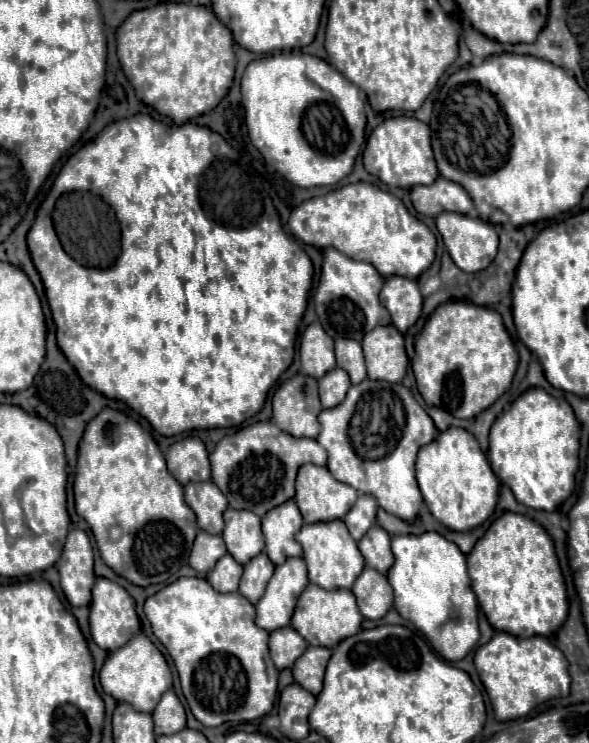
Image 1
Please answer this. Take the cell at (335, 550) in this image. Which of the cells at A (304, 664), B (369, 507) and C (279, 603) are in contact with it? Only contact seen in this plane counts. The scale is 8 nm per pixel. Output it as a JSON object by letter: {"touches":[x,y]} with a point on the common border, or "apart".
{"A":"apart","B":{"touches":[348,532]},"C":{"touches":[306,569]}}

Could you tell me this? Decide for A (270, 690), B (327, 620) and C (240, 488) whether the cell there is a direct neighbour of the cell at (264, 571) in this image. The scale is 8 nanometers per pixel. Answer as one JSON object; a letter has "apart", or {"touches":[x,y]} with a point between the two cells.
{"A":{"touches":[245,597]},"B":"apart","C":"apart"}

